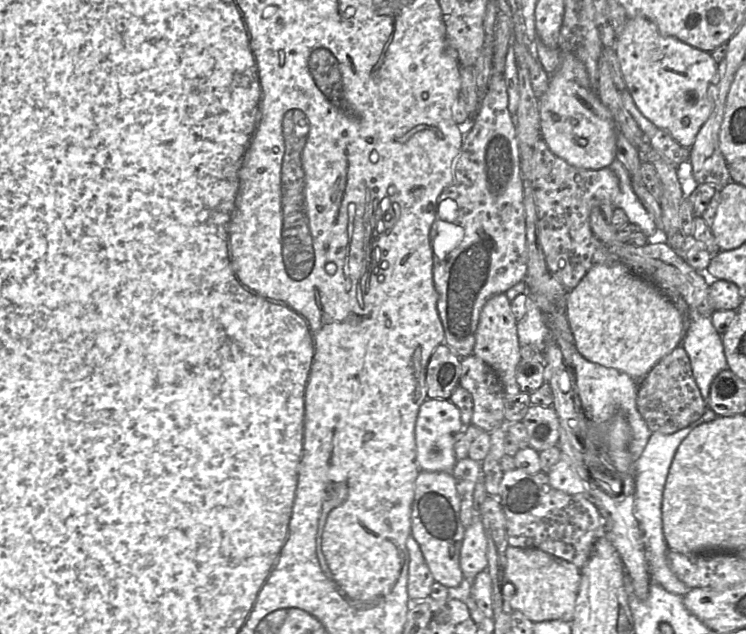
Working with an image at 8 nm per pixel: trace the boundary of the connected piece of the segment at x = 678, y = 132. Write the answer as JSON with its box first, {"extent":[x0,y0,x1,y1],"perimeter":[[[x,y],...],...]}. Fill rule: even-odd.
{"extent":[615,17,717,148],"perimeter":[[[645,17],[628,18],[622,33],[616,36],[615,51],[620,69],[639,111],[657,128],[668,131],[683,147],[691,148],[701,126],[708,119],[717,95],[717,64],[711,53],[695,48],[671,36],[663,36]]]}

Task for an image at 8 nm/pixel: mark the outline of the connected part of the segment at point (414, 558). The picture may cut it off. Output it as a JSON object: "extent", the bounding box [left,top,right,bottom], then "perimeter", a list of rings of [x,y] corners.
{"extent":[406,535,434,601],"perimeter":[[[413,535],[408,536],[406,547],[409,554],[408,597],[411,601],[429,601],[434,578]]]}

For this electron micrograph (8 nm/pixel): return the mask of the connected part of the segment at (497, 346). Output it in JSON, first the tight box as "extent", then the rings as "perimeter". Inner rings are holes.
{"extent":[473,293,521,396],"perimeter":[[[505,293],[491,297],[483,306],[476,330],[473,353],[488,364],[499,376],[505,396],[513,396],[520,392],[516,381],[516,367],[521,360],[521,344],[517,333],[517,320]]]}

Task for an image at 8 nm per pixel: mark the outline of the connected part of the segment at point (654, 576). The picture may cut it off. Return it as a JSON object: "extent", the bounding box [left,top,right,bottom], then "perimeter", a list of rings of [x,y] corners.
{"extent":[634,407,718,596],"perimeter":[[[707,407],[704,414],[698,420],[675,433],[663,434],[660,432],[653,432],[641,457],[635,462],[636,494],[634,515],[643,532],[646,559],[649,565],[649,574],[654,583],[659,584],[666,591],[679,596],[684,596],[690,588],[688,588],[672,573],[667,564],[666,554],[669,547],[665,540],[662,519],[664,488],[670,466],[681,442],[694,428],[710,422],[717,417],[718,415],[711,408]]]}

